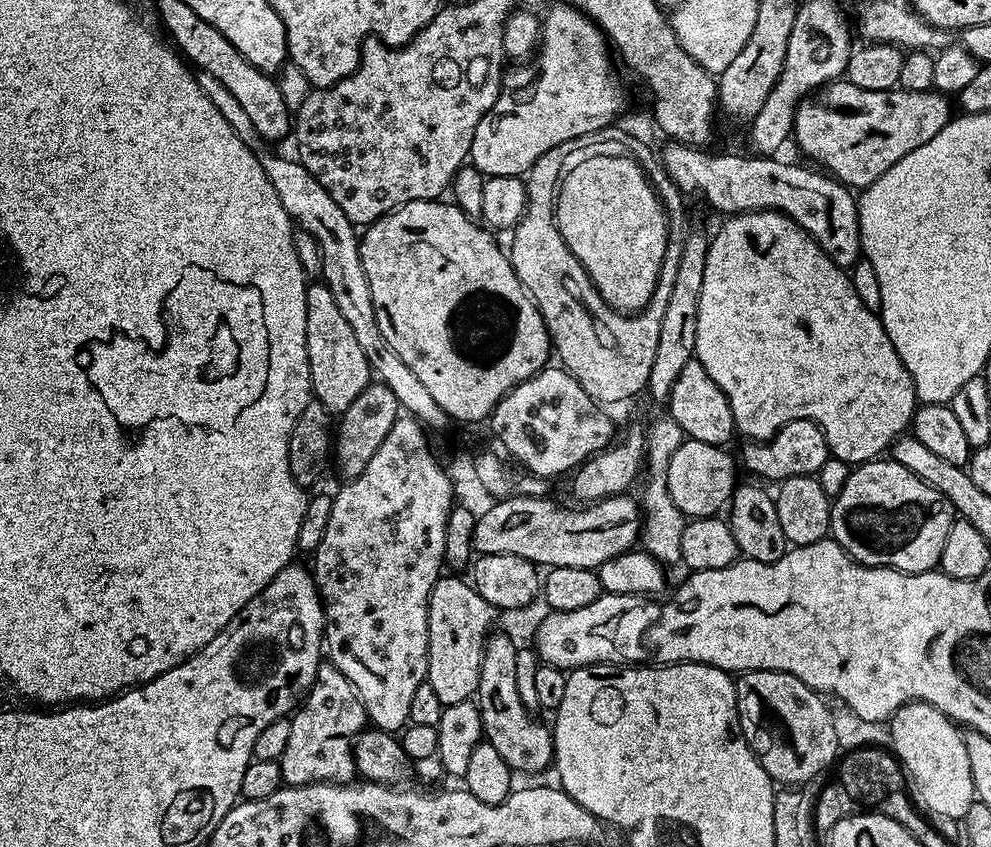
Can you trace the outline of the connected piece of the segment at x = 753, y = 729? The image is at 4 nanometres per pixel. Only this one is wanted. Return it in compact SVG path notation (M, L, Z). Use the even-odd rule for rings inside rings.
M754 670L742 672L735 677L736 713L740 715L742 734L750 750L758 758L769 778L780 786L804 786L823 768L837 763L841 755L840 736L836 733L836 720L828 709L829 701L819 692L815 692L806 682L778 670Z

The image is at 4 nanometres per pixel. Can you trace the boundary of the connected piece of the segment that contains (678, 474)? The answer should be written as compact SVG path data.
M685 439L670 458L667 470L667 492L672 496L676 508L686 518L696 519L717 515L731 501L732 492L738 484L738 479L736 480L738 464L733 453L731 456L728 451L730 450L722 446L710 446L706 442Z

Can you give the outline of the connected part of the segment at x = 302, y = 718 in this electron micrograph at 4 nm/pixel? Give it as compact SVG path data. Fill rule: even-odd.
M322 662L314 674L314 682L308 688L302 703L291 713L290 738L286 750L280 755L280 769L284 784L347 784L357 775L356 762L352 758L353 737L364 731L366 717L364 707L354 690L354 686L330 662Z

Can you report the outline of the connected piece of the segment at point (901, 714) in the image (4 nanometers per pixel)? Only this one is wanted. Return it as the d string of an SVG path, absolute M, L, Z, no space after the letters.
M921 700L902 705L892 715L890 727L890 748L900 761L910 788L912 784L910 796L915 807L925 813L933 812L928 813L933 817L945 816L948 820L956 821L963 818L966 810L970 810L974 799L964 732L946 714Z

